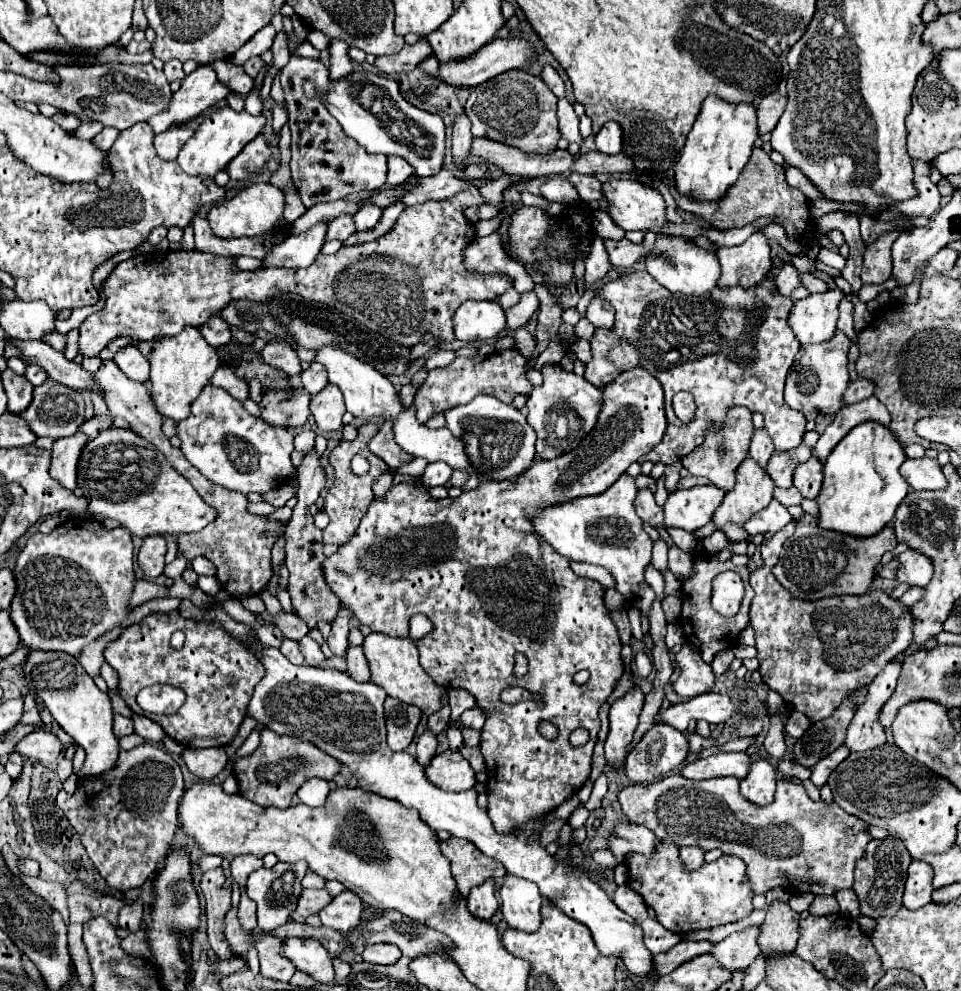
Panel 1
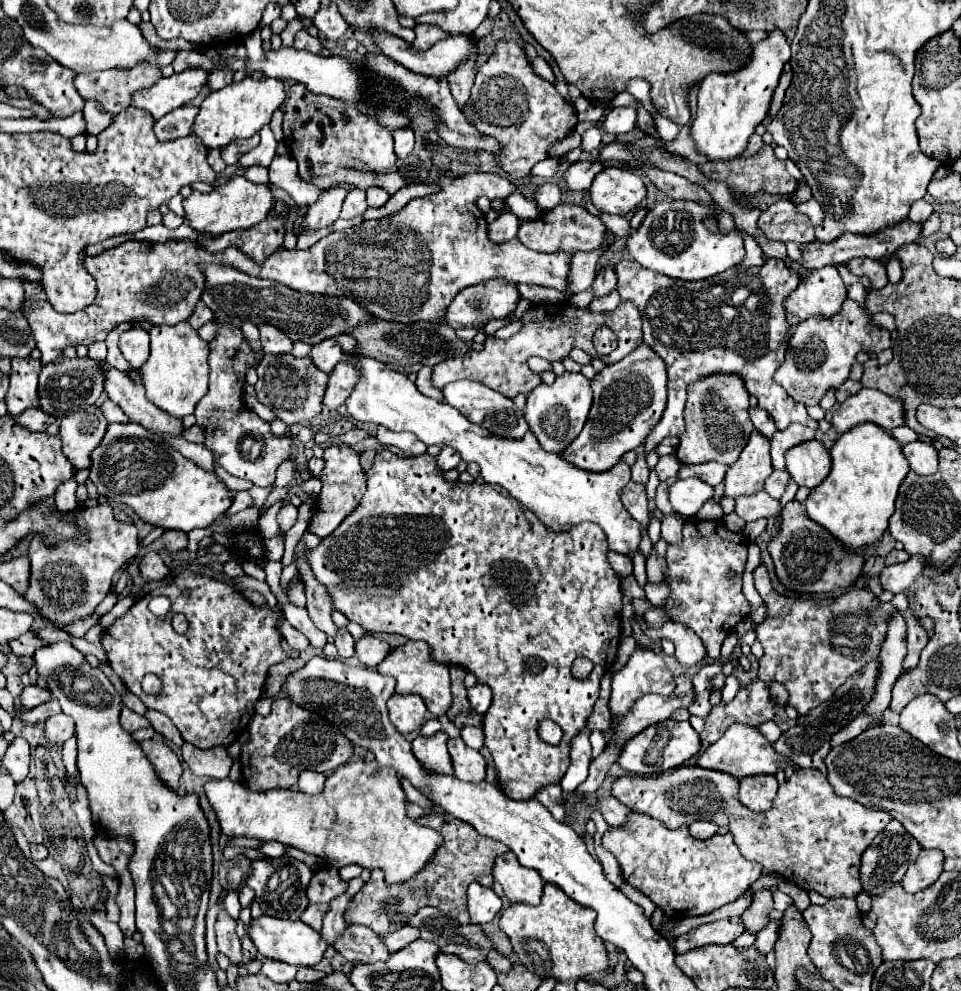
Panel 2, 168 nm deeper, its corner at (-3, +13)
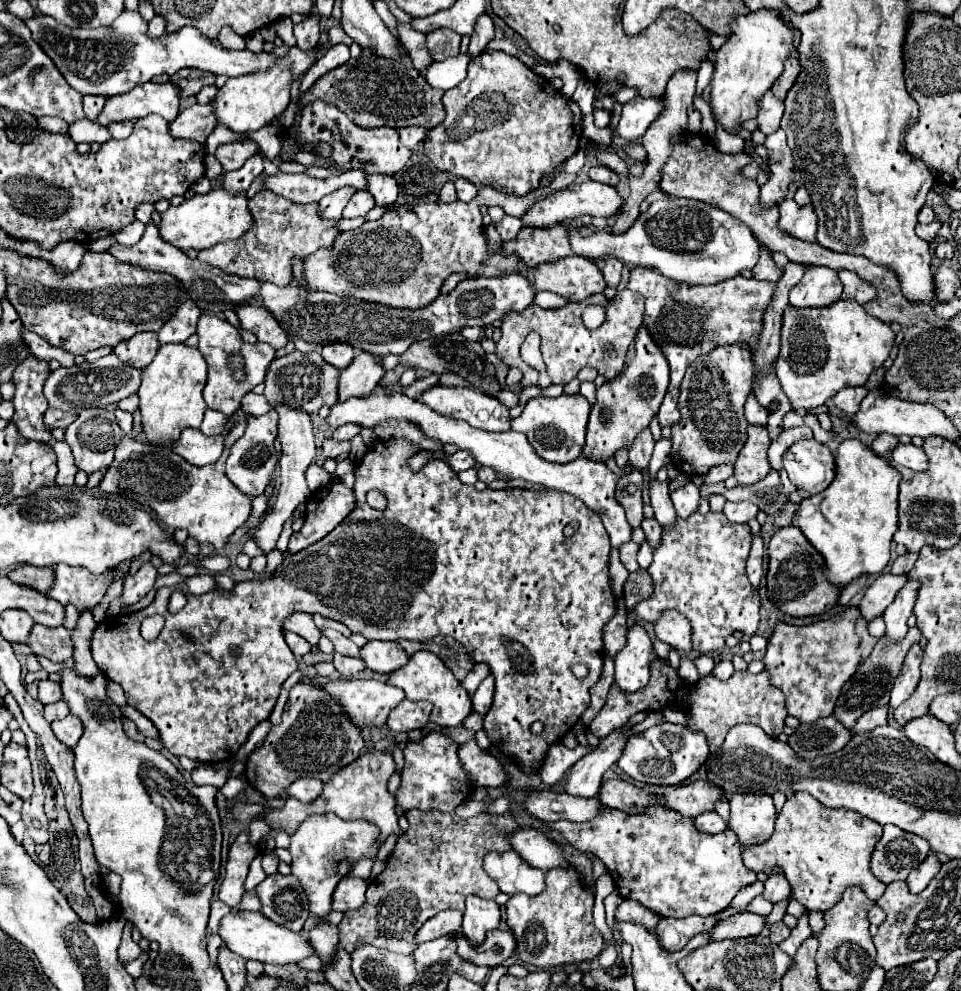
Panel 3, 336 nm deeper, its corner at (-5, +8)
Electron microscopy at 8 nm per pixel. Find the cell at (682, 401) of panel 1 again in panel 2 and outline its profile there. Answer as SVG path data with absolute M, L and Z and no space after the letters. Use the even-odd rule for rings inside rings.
M706 375L696 383L688 385L686 409L684 409L686 431L680 435L676 457L680 463L708 463L718 461L732 465L740 451L746 447L748 437L754 429L748 417L748 391L740 375Z

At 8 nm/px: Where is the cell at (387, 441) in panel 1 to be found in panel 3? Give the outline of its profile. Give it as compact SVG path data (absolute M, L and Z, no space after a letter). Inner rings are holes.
M324 440L322 442L322 450L328 458L338 458L340 454L346 454L350 452L350 440L344 440L344 442L336 442L336 440Z

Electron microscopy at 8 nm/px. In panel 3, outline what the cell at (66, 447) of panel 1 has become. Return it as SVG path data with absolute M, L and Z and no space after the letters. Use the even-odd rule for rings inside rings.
M90 408L88 412L80 412L78 418L66 428L66 434L64 434L64 440L72 448L76 466L80 470L84 470L86 474L108 468L112 464L112 460L114 460L114 444L118 444L120 438L122 438L122 430L118 428L114 412L108 412L104 408L102 410Z

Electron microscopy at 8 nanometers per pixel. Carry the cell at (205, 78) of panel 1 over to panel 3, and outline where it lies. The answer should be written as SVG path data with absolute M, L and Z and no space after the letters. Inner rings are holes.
M146 82L122 96L108 98L100 116L100 124L106 126L114 120L134 122L148 114L158 114L164 120L172 122L178 116L178 110L180 110L180 88L176 84Z

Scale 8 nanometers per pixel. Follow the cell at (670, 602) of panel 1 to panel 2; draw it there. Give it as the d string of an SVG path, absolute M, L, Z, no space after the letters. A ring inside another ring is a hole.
M646 583L644 593L646 593L650 603L662 605L666 601L666 597L668 597L668 587L666 587L666 583Z

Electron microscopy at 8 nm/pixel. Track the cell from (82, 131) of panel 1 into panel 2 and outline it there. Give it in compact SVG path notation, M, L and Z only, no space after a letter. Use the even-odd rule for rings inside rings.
M92 99L84 101L84 111L82 113L84 113L84 119L86 119L90 135L98 135L114 119L114 115L108 115L108 111L104 111L104 107L100 107L100 103L94 103Z

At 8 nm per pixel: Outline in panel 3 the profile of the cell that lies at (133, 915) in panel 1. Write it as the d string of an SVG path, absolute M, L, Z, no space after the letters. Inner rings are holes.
M128 922L128 924L124 926L122 944L120 944L120 948L118 948L118 954L120 954L122 964L132 962L132 960L136 960L136 958L142 954L142 948L132 940L132 928L134 928L134 924L132 924L132 922Z

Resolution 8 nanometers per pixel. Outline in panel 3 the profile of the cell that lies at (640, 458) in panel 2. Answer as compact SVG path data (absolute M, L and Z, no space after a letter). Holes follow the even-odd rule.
M646 430L646 432L642 432L642 436L638 436L638 440L634 440L634 444L630 448L626 448L628 450L628 456L630 456L632 468L636 468L640 472L646 472L648 470L654 444L656 442L654 442L650 430Z

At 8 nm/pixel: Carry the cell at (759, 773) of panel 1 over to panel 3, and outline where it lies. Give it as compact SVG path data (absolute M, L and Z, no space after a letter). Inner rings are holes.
M734 794L730 798L730 828L742 844L758 844L774 830L776 808L770 794Z

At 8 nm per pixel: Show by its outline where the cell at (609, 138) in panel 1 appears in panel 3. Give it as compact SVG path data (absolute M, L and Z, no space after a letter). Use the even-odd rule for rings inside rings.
M634 98L622 106L622 116L616 128L616 134L628 142L634 142L644 136L646 128L654 122L654 116L662 112L662 100Z

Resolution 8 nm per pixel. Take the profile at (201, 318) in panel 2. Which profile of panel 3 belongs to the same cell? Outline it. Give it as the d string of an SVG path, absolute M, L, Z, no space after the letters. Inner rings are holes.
M186 300L186 304L182 304L182 308L178 308L178 312L160 328L158 332L160 344L186 342L196 332L200 316L202 316L200 308L192 300Z

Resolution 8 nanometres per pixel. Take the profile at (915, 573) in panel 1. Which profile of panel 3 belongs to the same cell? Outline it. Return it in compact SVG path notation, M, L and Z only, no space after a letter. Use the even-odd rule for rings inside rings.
M882 574L878 576L872 586L866 590L862 602L860 602L860 612L864 616L864 620L872 620L876 616L880 616L880 612L884 612L892 600L898 594L898 588L902 588L902 584L906 584L908 578L904 574L896 576L896 574Z

